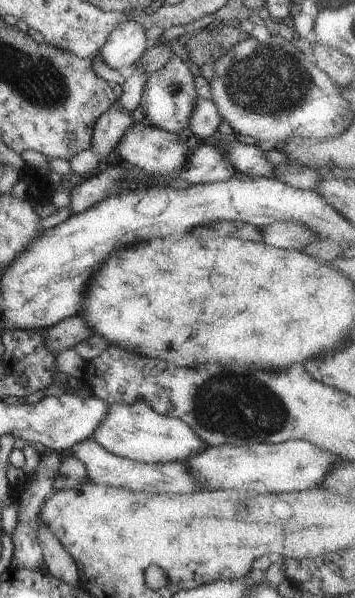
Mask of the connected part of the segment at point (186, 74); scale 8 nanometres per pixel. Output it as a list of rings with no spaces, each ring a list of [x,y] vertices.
[[[177,55],[158,71],[150,74],[139,106],[139,117],[147,117],[149,124],[175,133],[185,130],[193,112],[197,97],[194,76],[189,66]]]

